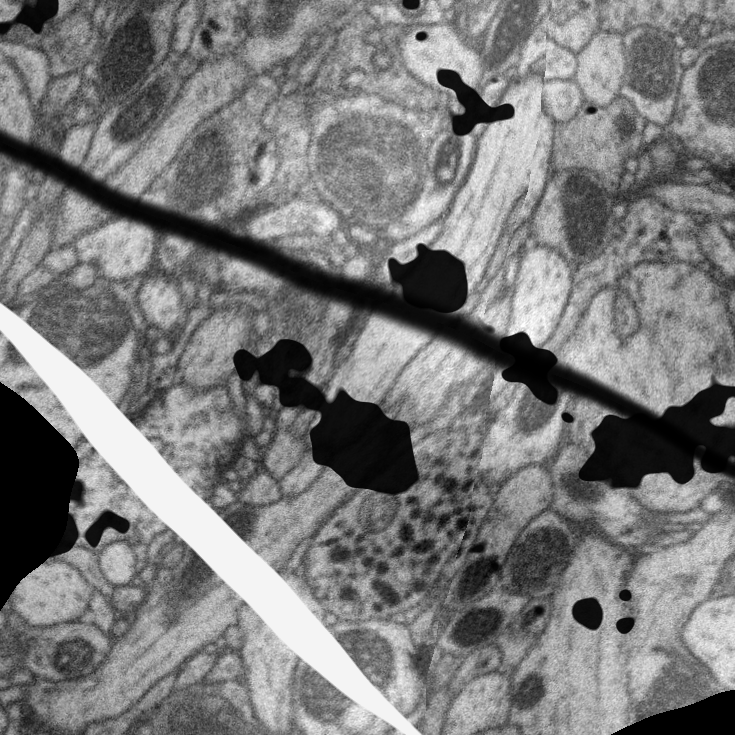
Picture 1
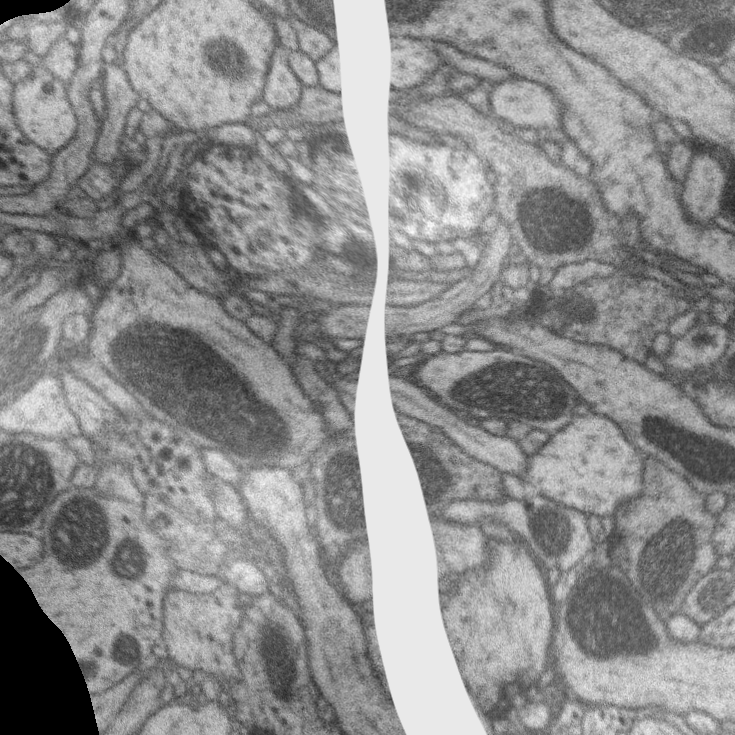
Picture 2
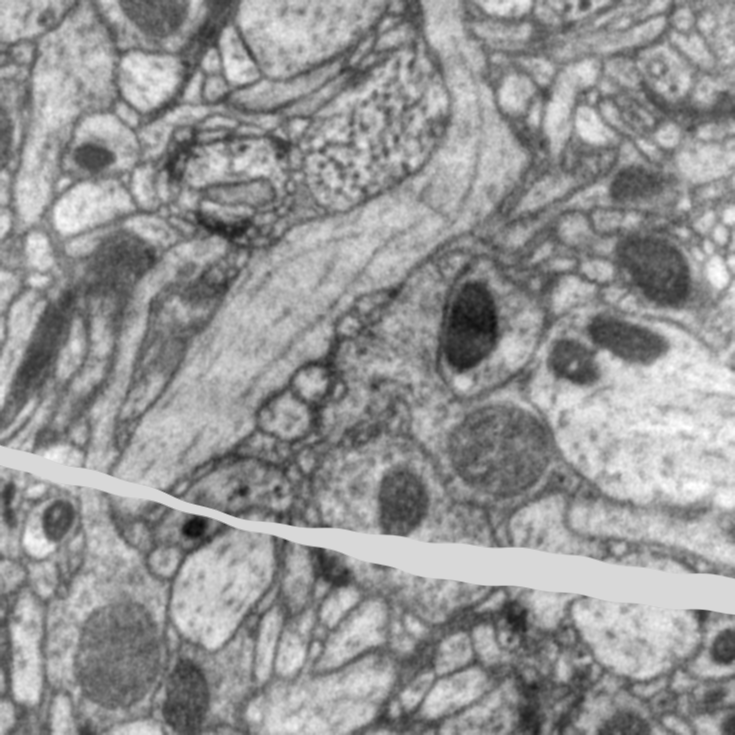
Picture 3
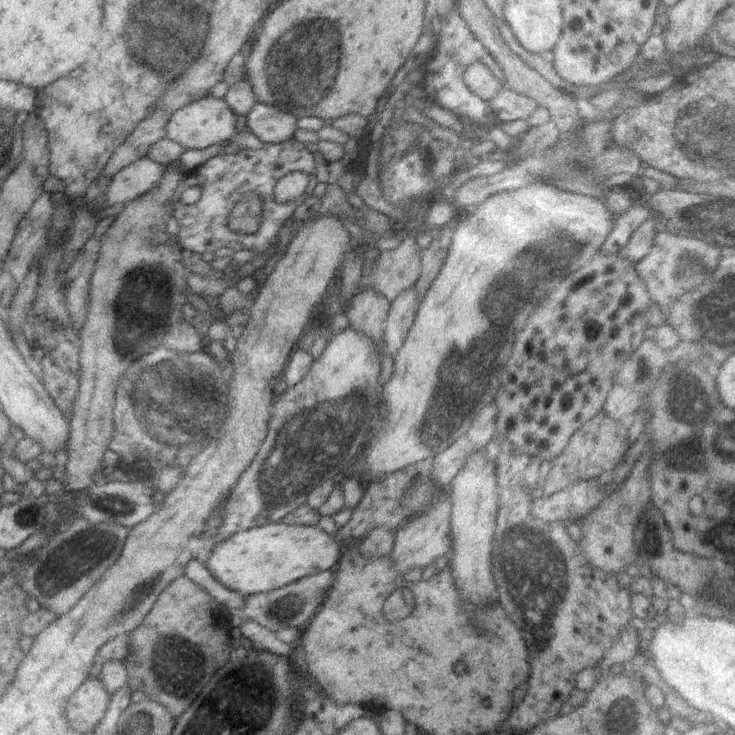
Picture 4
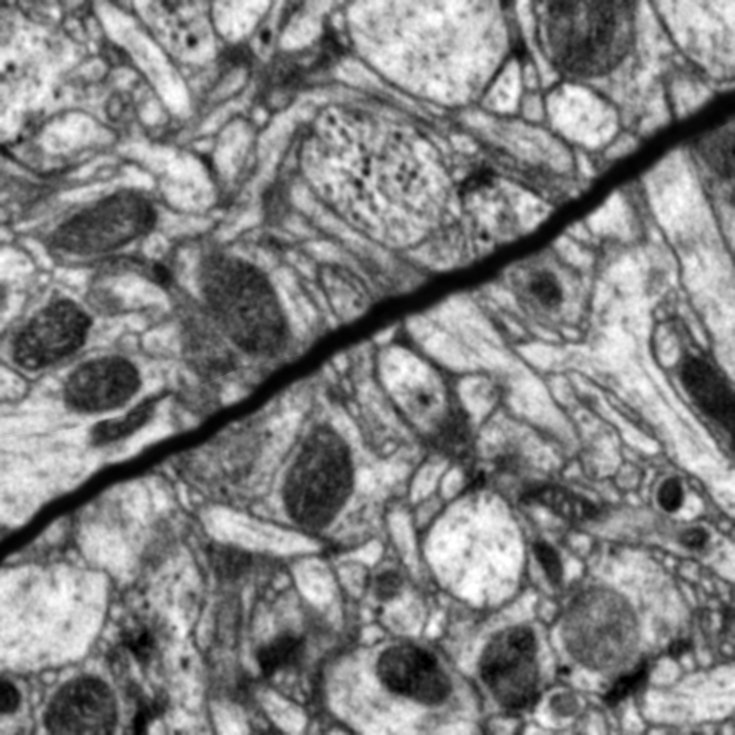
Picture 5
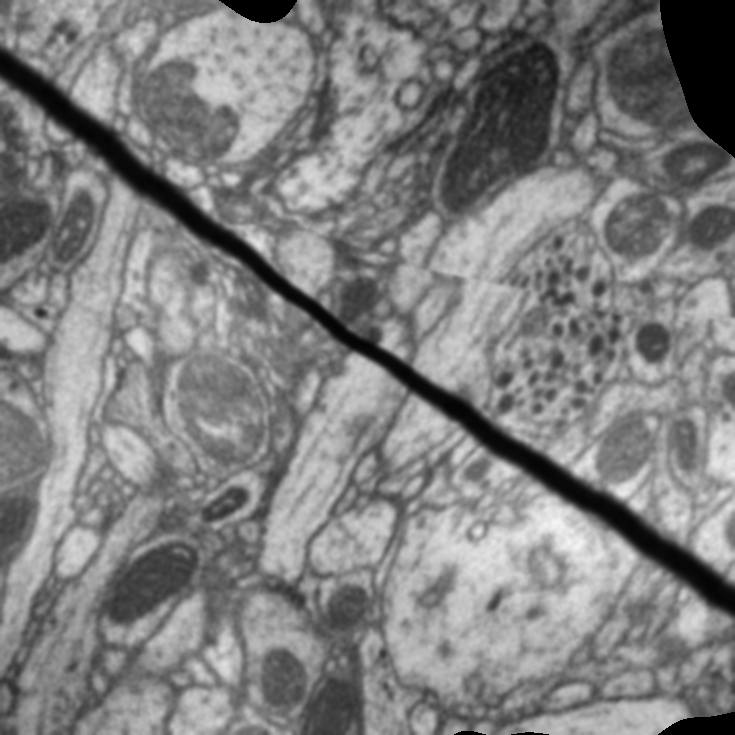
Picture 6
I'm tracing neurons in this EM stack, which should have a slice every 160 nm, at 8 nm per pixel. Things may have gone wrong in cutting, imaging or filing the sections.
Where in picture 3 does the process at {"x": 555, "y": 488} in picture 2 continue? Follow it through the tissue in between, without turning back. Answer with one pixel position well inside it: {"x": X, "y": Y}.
{"x": 210, "y": 596}

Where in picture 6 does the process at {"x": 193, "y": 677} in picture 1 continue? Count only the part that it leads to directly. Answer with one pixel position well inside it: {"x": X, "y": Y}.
{"x": 582, "y": 141}

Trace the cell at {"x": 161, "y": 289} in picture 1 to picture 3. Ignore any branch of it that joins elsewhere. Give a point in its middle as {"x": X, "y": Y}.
{"x": 240, "y": 67}

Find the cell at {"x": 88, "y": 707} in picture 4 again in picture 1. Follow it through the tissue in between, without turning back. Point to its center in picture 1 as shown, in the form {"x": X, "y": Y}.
{"x": 601, "y": 71}

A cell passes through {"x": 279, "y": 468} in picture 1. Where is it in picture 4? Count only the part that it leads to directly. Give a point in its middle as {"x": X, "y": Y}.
{"x": 393, "y": 271}

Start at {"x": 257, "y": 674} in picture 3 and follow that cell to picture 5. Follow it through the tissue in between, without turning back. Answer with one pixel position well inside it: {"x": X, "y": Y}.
{"x": 399, "y": 521}

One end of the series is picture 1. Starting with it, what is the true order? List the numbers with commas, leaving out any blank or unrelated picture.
1, 6, 4, 2, 5, 3

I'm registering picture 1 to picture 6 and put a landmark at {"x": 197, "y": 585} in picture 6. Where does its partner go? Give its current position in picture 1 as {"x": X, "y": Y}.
{"x": 520, "y": 63}

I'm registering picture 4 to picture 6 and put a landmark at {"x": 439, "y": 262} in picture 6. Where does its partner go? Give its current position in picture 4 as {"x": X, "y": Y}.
{"x": 485, "y": 246}

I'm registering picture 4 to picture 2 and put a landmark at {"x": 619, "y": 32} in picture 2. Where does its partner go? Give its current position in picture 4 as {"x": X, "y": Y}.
{"x": 10, "y": 177}

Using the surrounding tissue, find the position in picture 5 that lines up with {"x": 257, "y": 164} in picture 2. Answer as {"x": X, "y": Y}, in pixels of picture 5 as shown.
{"x": 419, "y": 157}

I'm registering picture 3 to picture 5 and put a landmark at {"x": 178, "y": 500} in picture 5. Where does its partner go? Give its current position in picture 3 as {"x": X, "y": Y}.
{"x": 531, "y": 500}

